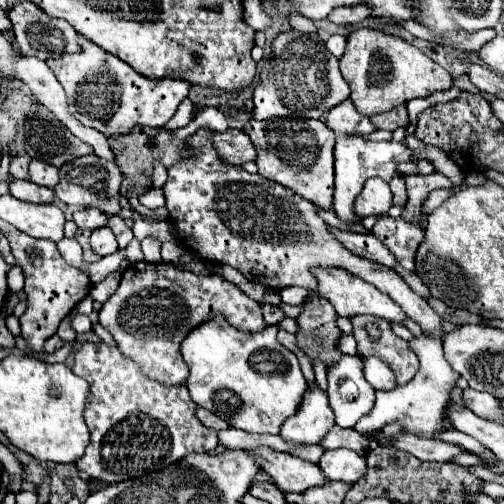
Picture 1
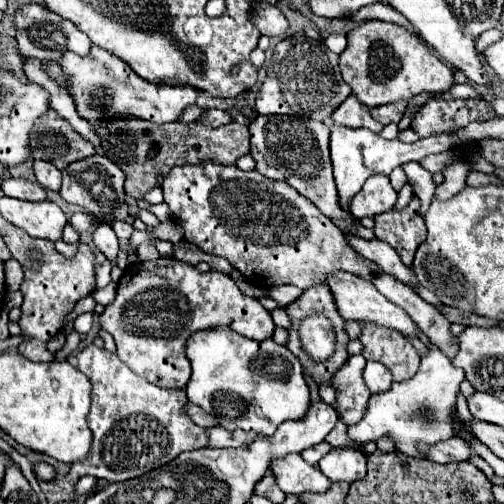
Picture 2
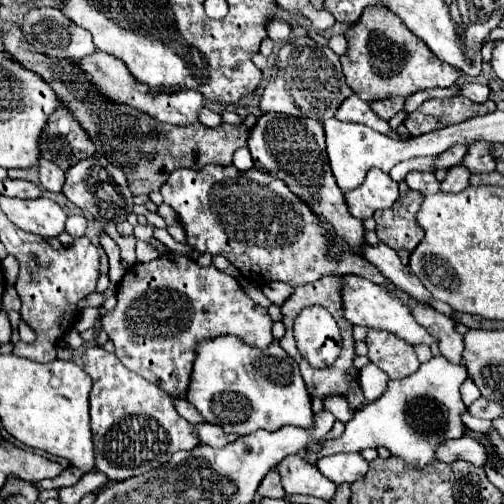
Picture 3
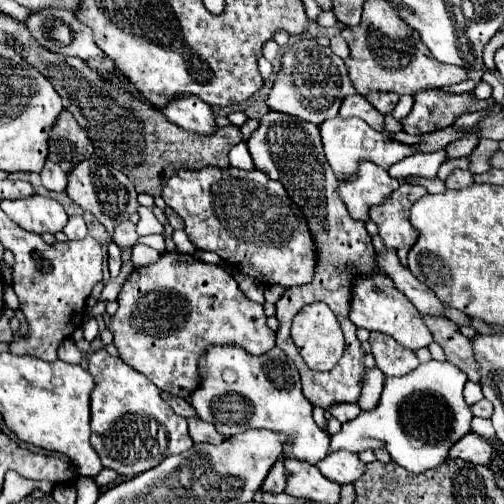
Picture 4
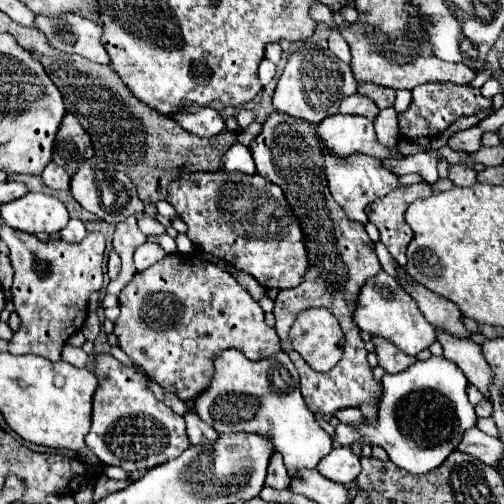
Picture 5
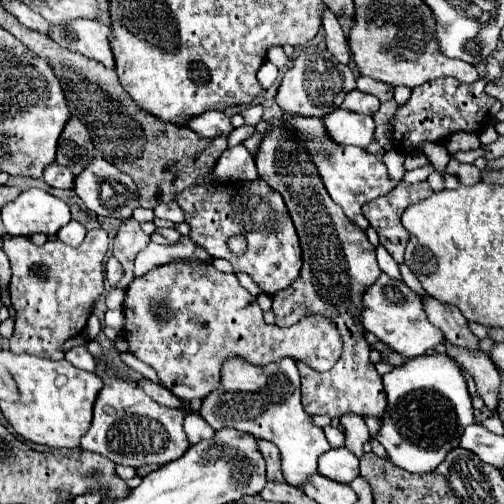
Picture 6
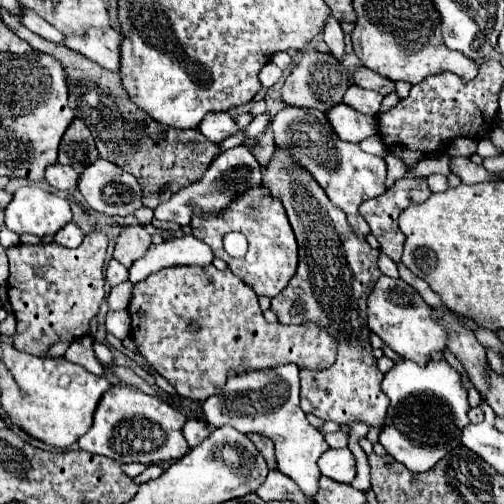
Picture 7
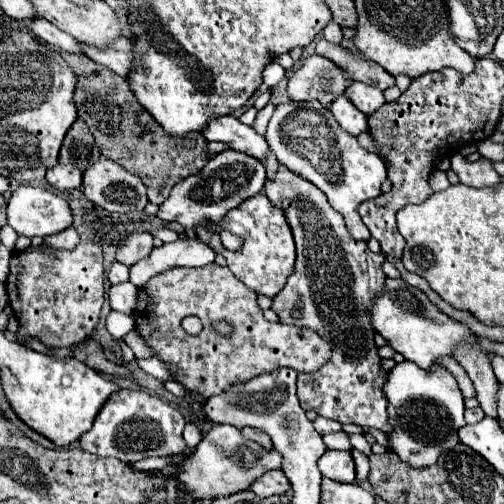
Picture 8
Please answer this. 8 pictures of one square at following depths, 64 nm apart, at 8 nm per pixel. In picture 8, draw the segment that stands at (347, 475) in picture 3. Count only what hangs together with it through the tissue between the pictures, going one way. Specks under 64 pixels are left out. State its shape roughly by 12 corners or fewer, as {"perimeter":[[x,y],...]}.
{"perimeter":[[326,450],[318,460],[322,476],[356,482],[350,452]]}

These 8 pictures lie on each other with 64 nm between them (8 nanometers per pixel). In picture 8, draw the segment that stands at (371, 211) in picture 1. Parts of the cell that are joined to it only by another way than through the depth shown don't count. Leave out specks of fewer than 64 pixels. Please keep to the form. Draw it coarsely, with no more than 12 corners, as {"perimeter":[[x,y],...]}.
{"perimeter":[[278,104],[266,142],[320,188],[356,240],[358,206],[380,196],[386,168],[330,110]]}

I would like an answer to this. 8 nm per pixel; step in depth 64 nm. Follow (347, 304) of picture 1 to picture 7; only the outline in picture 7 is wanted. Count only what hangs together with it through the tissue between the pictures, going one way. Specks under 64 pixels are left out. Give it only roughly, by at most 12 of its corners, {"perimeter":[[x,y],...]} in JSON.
{"perimeter":[[380,276],[368,328],[420,366],[448,328],[402,278]]}

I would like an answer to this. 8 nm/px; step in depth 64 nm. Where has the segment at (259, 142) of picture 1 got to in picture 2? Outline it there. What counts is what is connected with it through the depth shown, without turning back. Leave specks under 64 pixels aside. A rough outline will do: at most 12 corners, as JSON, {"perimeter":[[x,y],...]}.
{"perimeter":[[258,116],[256,170],[296,188],[330,220],[340,206],[324,122]]}

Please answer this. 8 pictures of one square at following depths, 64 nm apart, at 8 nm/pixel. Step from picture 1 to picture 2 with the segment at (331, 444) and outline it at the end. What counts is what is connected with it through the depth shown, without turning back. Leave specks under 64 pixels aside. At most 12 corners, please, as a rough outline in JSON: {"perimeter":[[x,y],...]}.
{"perimeter":[[336,422],[326,442],[332,446],[346,444],[346,428],[342,422]]}

